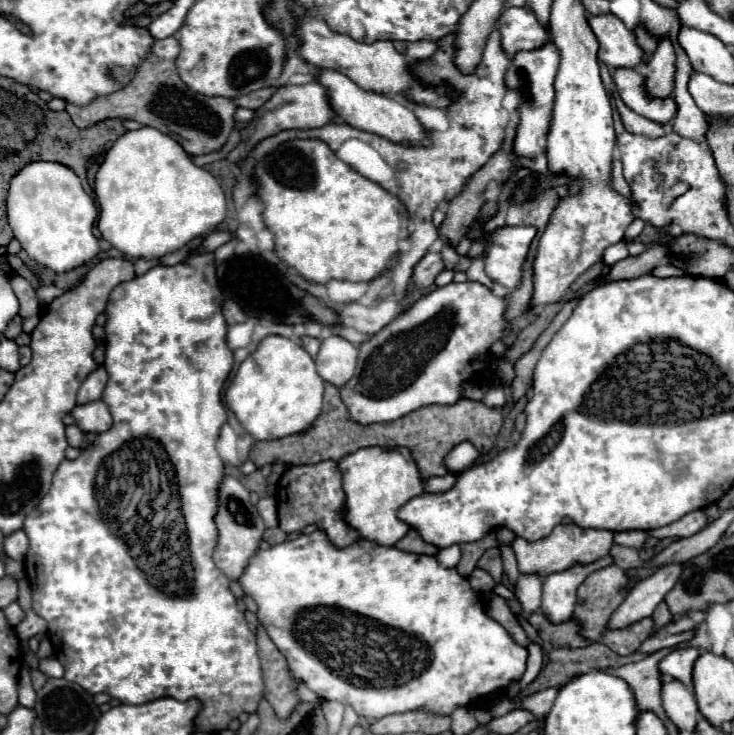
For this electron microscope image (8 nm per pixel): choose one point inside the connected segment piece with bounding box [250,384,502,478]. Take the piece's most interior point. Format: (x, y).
(430, 433)

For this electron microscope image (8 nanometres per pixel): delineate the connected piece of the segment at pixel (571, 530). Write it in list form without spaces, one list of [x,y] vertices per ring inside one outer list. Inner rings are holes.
[[[558,524],[548,536],[534,540],[534,542],[528,542],[524,538],[516,538],[512,542],[512,548],[516,552],[520,572],[548,576],[552,572],[560,572],[560,570],[570,568],[574,562],[588,564],[588,562],[594,562],[598,558],[608,556],[610,548],[612,548],[612,538],[614,538],[614,534],[608,530],[592,530],[592,528],[586,530],[576,524]]]

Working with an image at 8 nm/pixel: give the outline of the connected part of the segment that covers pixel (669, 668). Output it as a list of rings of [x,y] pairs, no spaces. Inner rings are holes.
[[[678,648],[660,662],[660,672],[672,680],[692,686],[692,664],[696,664],[696,656],[700,656],[700,650],[696,648]]]

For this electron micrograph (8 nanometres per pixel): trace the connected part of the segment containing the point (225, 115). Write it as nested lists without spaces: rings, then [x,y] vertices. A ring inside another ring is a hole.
[[[176,38],[156,40],[150,56],[140,64],[132,84],[110,96],[96,98],[88,106],[66,104],[66,112],[78,128],[90,128],[92,124],[98,124],[106,118],[130,118],[172,136],[192,156],[204,156],[220,150],[236,128],[234,114],[238,106],[234,104],[234,100],[224,100],[220,96],[200,96],[198,92],[192,92],[176,72],[178,52],[180,44]]]

